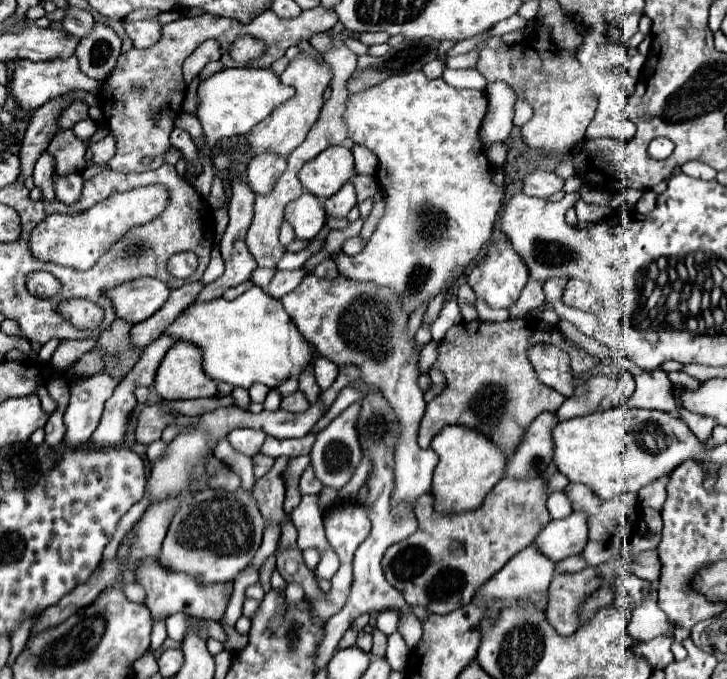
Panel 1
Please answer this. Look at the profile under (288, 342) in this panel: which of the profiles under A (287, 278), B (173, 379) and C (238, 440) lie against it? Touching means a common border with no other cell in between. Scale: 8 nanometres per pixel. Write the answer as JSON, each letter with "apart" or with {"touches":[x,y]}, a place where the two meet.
{"A":{"touches":[270,295]},"B":{"touches":[201,360]},"C":"apart"}

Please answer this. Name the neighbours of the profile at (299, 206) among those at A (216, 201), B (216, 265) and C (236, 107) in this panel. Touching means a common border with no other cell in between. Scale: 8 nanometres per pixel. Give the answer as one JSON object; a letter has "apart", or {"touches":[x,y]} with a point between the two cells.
{"A":"apart","B":"apart","C":"apart"}

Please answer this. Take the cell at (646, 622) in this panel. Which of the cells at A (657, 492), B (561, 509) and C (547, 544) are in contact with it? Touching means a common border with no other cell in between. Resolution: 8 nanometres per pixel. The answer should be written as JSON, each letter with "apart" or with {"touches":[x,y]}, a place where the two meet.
{"A":"apart","B":"apart","C":"apart"}

